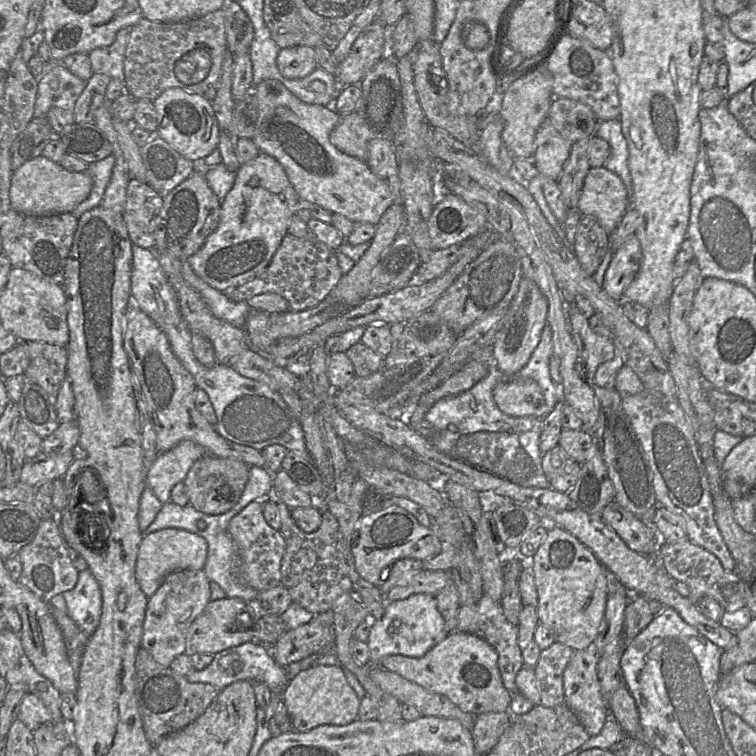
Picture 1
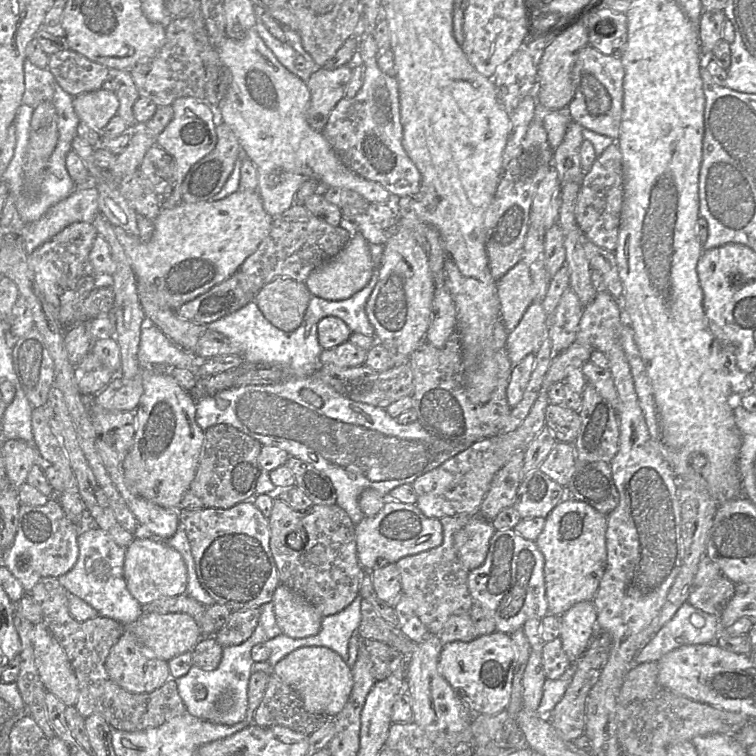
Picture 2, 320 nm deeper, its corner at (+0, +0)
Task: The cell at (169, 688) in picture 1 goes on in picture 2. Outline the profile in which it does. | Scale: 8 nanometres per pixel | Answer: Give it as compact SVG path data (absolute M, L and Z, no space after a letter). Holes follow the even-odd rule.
M41 578L28 594L40 606L42 622L63 648L74 670L78 680L78 697L74 706L82 717L98 715L114 729L138 732L156 728L187 712L178 694L175 679L169 678L150 693L130 693L109 678L105 661L124 632L123 624L103 616L85 621L75 620L69 612L67 590L57 578Z

